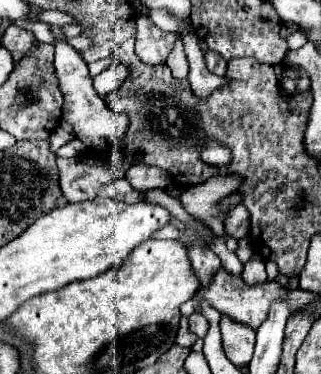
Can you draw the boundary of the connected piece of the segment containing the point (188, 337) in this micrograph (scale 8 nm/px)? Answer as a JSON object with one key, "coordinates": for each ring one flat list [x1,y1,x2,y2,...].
{"coordinates":[[183,316,183,318,181,318,179,332,177,332,177,344,179,344,179,346,187,346,187,348,191,348,193,342,195,342,195,334,189,330,189,320]]}

